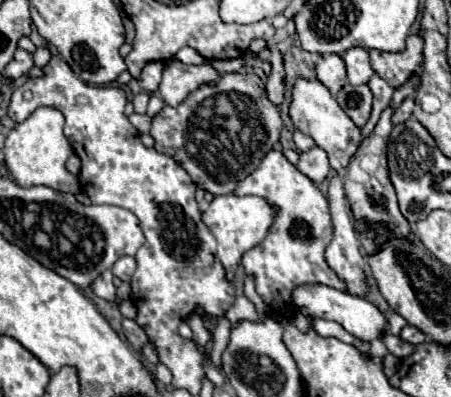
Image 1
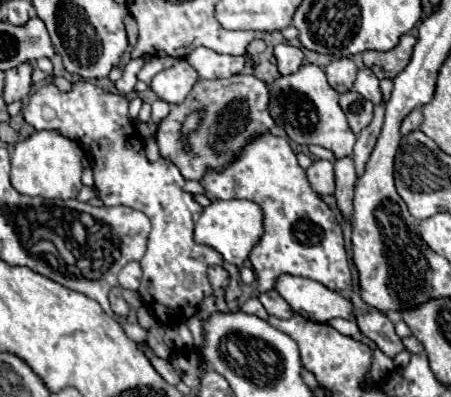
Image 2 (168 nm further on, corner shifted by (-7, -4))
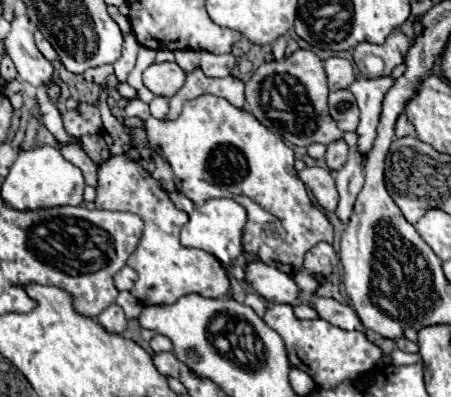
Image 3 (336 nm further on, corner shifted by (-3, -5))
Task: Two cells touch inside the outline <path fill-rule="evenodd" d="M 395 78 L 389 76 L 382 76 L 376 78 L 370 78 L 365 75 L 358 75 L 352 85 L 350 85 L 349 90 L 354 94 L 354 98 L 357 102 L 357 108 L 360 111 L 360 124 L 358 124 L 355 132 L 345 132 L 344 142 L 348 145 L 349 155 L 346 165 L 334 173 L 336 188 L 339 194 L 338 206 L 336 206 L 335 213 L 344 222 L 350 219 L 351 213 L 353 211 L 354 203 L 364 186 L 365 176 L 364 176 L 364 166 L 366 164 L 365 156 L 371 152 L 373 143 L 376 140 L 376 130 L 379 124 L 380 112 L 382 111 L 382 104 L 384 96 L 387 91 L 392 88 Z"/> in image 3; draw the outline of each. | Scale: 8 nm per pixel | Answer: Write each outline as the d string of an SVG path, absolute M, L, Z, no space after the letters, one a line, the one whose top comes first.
M360 74L350 85L349 90L354 94L360 111L360 124L355 132L357 150L363 156L368 156L376 140L384 96L392 88L394 80L395 78L389 76L370 78Z
M345 132L344 142L348 145L349 155L346 165L334 173L336 188L339 194L338 206L335 213L344 222L350 219L354 203L364 186L365 156L357 150L357 133Z

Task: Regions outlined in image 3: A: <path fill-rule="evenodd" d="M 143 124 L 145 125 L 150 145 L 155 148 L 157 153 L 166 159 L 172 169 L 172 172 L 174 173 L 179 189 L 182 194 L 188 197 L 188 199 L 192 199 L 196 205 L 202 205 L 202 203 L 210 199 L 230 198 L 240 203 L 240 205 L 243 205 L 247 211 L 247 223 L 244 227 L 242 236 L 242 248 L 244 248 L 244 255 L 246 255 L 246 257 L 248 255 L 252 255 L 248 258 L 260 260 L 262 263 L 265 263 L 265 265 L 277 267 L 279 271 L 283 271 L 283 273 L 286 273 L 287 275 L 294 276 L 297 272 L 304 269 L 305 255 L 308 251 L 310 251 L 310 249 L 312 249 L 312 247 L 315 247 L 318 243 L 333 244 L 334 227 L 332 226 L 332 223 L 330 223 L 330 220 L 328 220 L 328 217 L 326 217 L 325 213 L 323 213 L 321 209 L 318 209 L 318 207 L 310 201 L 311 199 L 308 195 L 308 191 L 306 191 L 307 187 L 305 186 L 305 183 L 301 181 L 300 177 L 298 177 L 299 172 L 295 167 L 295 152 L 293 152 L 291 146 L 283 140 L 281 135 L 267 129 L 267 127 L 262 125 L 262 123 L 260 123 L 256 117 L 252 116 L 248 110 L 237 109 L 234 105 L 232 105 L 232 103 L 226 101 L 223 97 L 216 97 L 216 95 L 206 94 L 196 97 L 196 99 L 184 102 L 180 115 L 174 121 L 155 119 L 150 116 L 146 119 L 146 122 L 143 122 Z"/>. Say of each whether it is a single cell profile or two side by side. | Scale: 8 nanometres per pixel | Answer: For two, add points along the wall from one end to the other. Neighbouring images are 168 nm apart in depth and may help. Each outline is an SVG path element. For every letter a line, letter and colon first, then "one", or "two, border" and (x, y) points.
A: one

